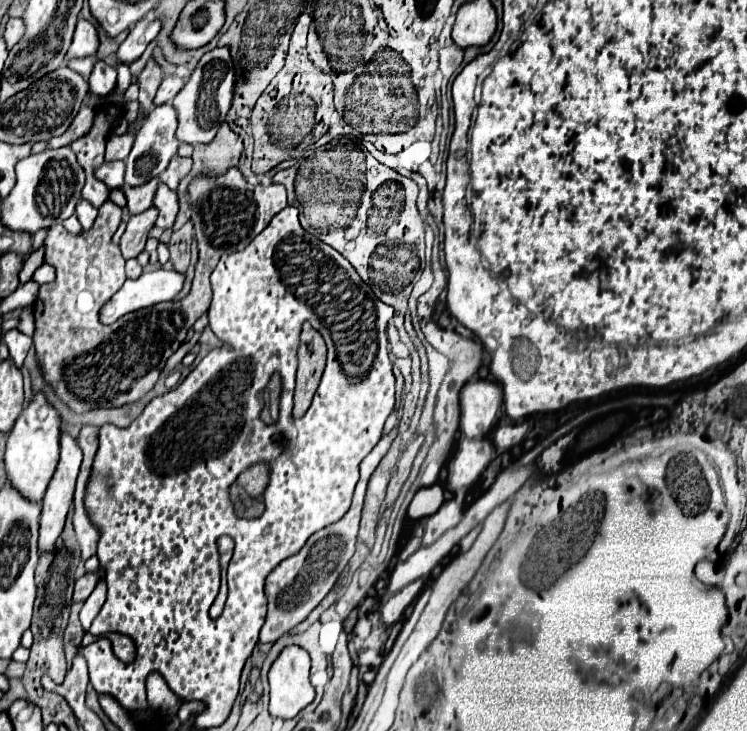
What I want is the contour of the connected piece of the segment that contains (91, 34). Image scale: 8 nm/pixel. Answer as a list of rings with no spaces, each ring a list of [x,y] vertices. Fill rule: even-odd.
[[[80,18],[76,32],[74,32],[72,46],[68,48],[68,54],[66,54],[66,60],[80,58],[80,56],[92,56],[92,54],[96,54],[98,44],[100,44],[100,40],[98,40],[96,26],[92,22]]]

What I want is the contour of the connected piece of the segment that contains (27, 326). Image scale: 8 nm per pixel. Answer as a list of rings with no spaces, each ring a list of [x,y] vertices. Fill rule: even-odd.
[[[22,312],[20,314],[20,324],[18,324],[18,330],[22,330],[24,334],[28,334],[28,336],[34,336],[34,316],[32,316],[32,312]]]

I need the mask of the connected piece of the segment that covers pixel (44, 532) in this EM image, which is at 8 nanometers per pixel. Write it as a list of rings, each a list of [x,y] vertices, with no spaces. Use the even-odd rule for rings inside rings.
[[[62,434],[62,438],[60,438],[60,462],[58,462],[58,468],[56,468],[56,476],[50,480],[48,492],[46,492],[46,496],[42,500],[40,530],[38,530],[38,552],[40,554],[50,554],[50,552],[56,550],[56,540],[62,534],[64,520],[66,520],[66,516],[70,512],[70,506],[72,506],[74,484],[76,484],[76,478],[78,478],[80,464],[82,464],[82,450],[80,450],[80,446],[76,444],[76,440],[72,436]]]

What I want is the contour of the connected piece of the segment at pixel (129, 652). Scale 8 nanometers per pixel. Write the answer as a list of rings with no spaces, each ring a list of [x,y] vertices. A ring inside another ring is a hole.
[[[110,634],[108,638],[112,642],[112,650],[114,650],[114,654],[118,656],[118,659],[122,662],[132,662],[132,658],[136,656],[134,642],[124,634]]]

